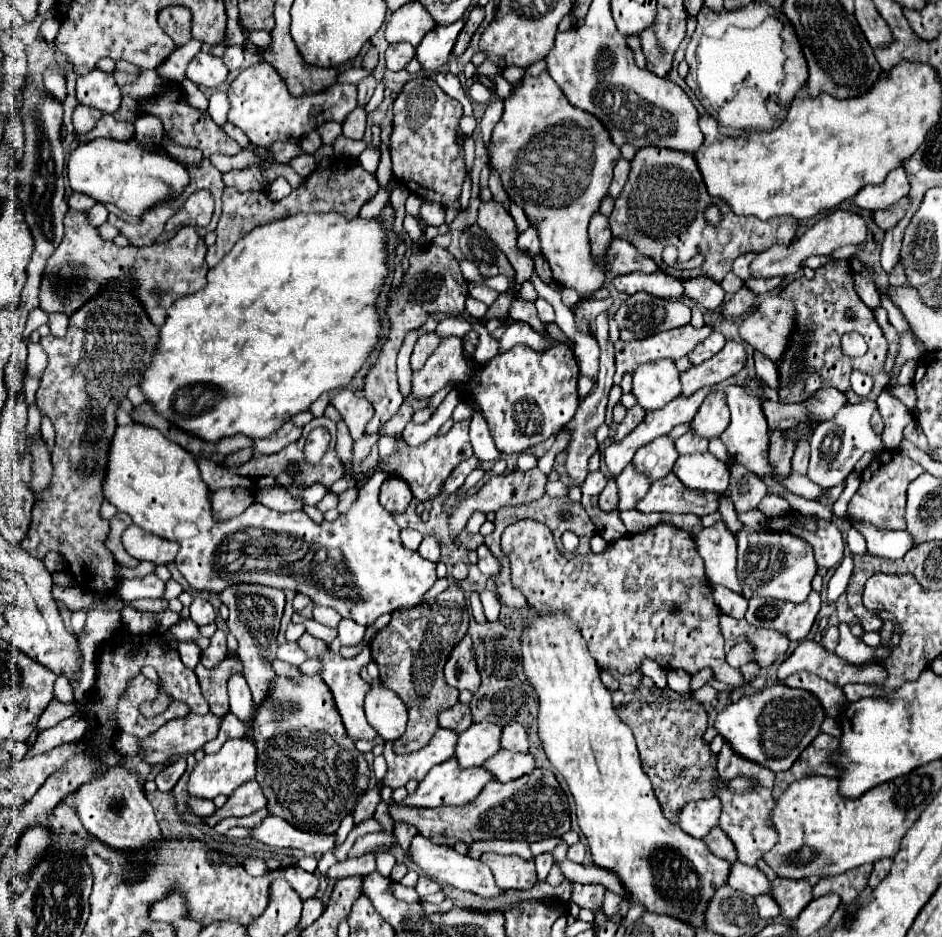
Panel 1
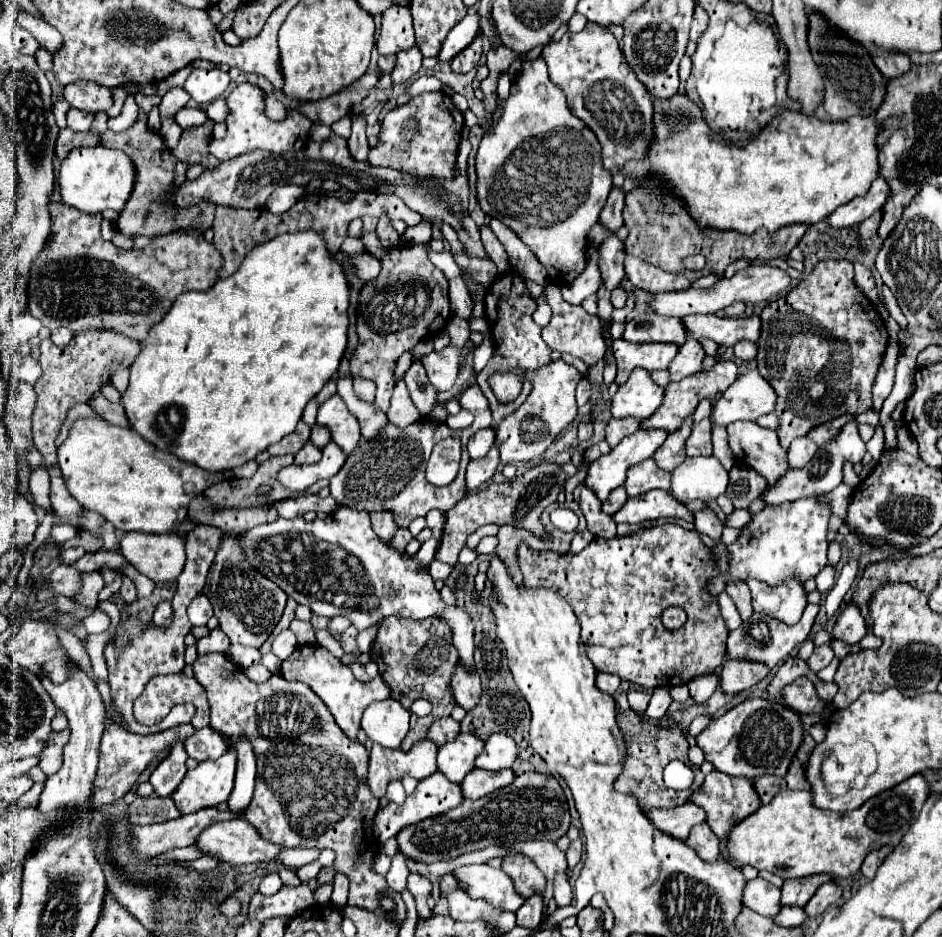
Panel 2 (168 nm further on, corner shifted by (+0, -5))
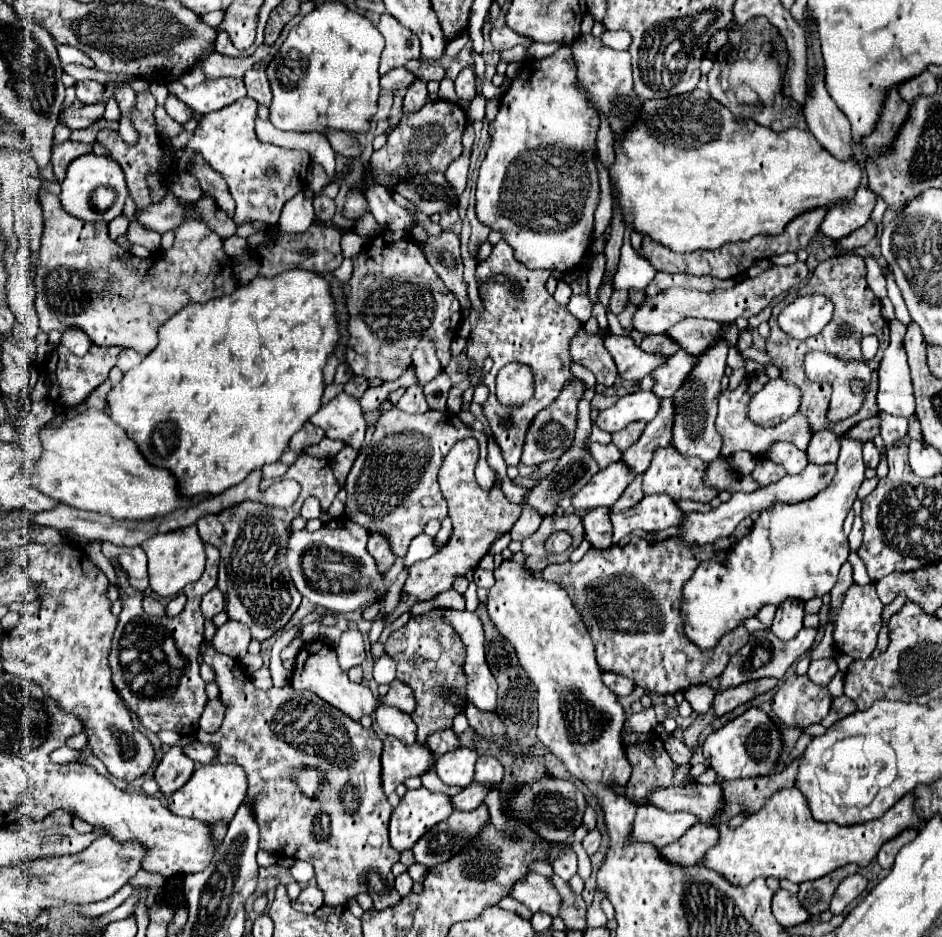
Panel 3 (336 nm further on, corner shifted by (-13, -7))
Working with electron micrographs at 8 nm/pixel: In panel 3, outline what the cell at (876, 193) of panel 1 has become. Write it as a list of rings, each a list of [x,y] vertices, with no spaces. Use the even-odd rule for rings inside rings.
[[[866,186],[858,188],[858,194],[848,204],[834,204],[828,208],[828,214],[820,226],[820,232],[824,232],[828,238],[840,240],[848,234],[852,234],[856,228],[862,228],[876,206],[876,192],[872,192]]]

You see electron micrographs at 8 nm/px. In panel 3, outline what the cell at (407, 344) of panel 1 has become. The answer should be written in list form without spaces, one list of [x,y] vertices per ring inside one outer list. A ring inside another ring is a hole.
[[[414,384],[406,390],[406,394],[398,400],[396,404],[402,412],[408,412],[408,414],[424,414],[428,410],[428,404],[424,400],[424,394],[422,394],[422,386]]]

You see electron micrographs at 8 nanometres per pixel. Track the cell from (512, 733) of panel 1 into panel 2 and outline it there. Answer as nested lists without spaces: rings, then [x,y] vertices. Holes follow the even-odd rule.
[[[499,732],[485,742],[483,752],[475,758],[475,768],[497,772],[503,768],[511,768],[515,758],[517,758],[517,746],[513,738]]]

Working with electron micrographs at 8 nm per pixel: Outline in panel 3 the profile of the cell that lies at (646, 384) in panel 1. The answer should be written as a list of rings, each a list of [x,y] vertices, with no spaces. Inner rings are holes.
[[[638,390],[634,394],[622,396],[614,406],[602,410],[596,418],[596,426],[612,434],[636,420],[650,422],[658,414],[658,410],[660,398],[652,390]]]

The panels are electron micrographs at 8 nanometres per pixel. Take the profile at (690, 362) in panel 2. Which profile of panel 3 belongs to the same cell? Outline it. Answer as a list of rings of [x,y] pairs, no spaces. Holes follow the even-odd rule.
[[[684,350],[670,356],[668,364],[664,364],[662,368],[656,368],[652,372],[652,376],[656,380],[652,390],[656,390],[656,396],[660,396],[660,398],[674,396],[676,390],[686,382],[686,378],[696,368],[696,362],[698,362],[698,356],[692,356]]]

